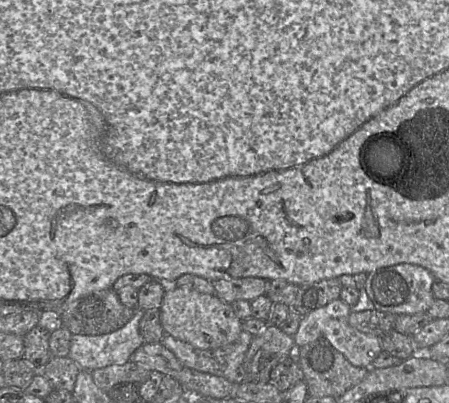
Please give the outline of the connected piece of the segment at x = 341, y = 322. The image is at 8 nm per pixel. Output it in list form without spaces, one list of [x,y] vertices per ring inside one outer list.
[[[339,298],[303,316],[298,331],[293,336],[296,348],[318,339],[326,339],[352,365],[361,368],[371,368],[373,361],[382,351],[381,336],[369,335],[352,327],[349,324],[349,315],[351,312],[351,307]]]

